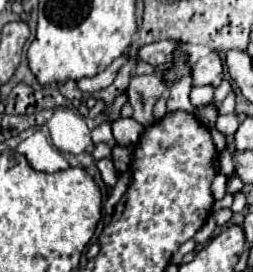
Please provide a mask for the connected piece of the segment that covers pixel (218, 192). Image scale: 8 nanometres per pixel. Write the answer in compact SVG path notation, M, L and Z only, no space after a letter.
M218 173L214 177L214 183L212 183L212 195L220 201L226 195L226 187L228 187L228 177L222 175L222 173Z

